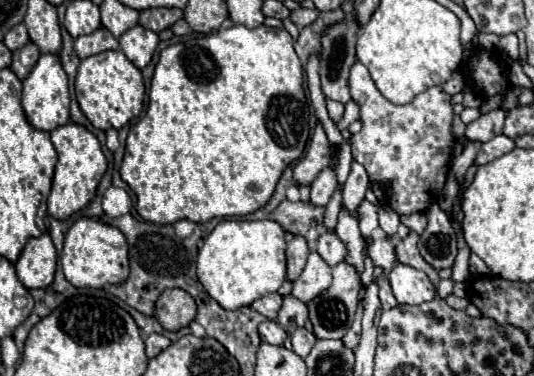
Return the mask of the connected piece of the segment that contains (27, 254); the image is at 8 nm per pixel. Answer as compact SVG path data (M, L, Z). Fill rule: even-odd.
M48 233L30 237L16 261L16 273L26 289L48 287L54 281L56 271L56 249Z

